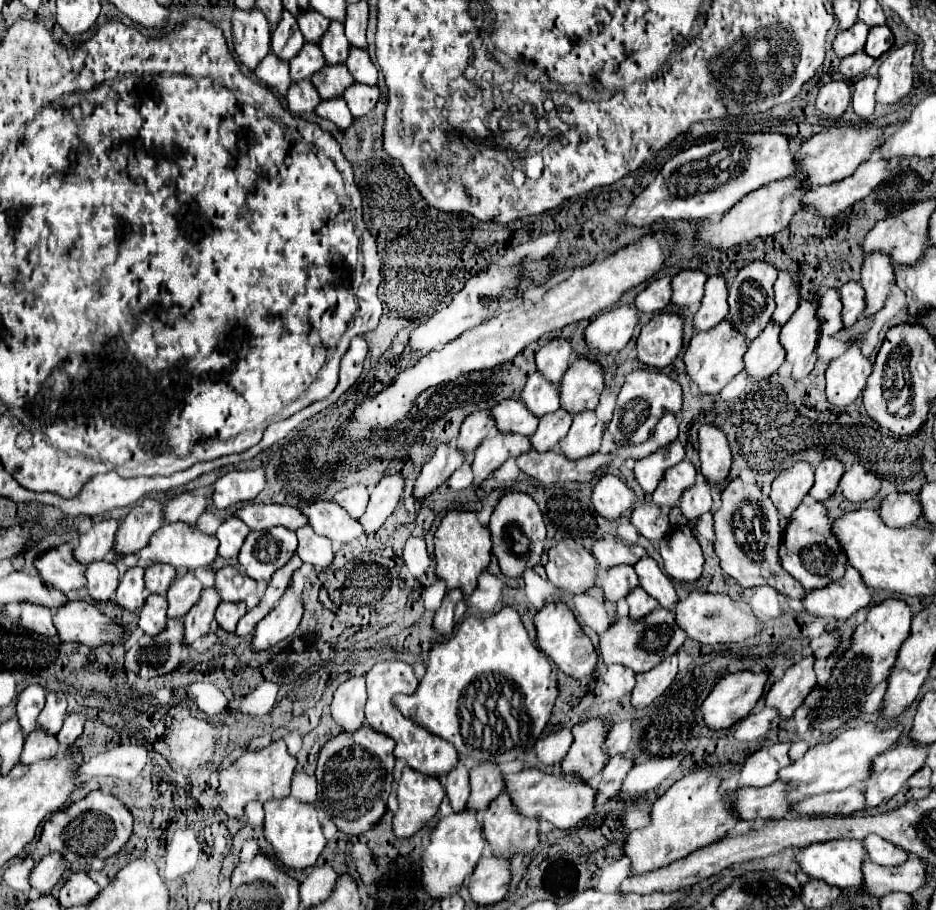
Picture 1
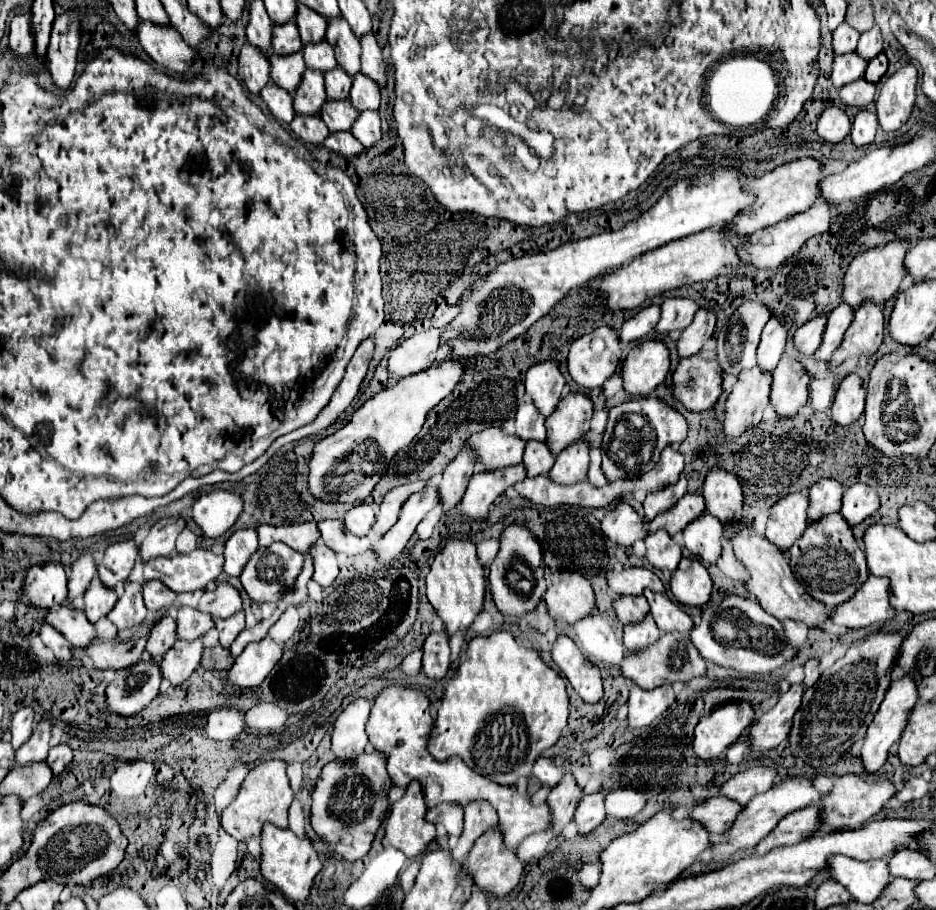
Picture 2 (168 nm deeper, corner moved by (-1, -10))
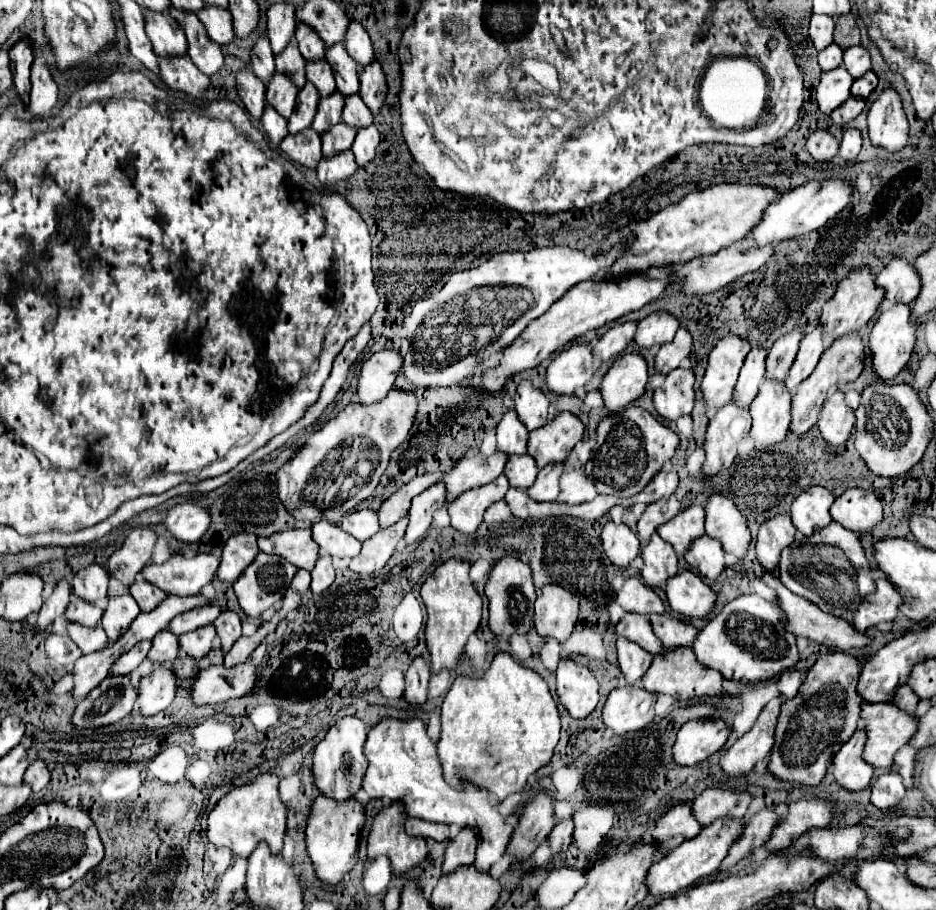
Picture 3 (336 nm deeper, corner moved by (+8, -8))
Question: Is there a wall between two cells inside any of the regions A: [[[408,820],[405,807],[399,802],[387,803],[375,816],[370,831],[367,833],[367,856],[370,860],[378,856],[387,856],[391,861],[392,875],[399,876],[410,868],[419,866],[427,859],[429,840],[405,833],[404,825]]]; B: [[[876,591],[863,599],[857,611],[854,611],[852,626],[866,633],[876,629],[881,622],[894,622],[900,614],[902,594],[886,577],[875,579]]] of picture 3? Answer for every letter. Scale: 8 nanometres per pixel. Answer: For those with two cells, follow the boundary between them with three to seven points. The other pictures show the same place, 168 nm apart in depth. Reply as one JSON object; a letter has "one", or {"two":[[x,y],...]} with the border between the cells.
{"A":"one","B":"one"}

